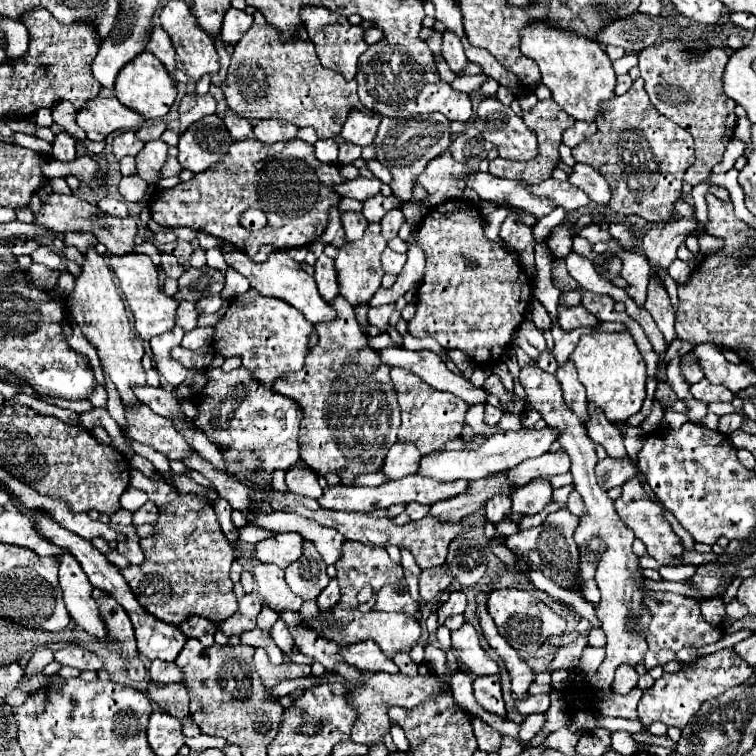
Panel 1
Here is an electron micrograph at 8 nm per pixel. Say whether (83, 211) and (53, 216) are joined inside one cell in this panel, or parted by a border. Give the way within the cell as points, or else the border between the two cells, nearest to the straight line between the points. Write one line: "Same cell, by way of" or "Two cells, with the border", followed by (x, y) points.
Same cell, by way of (67, 213)

